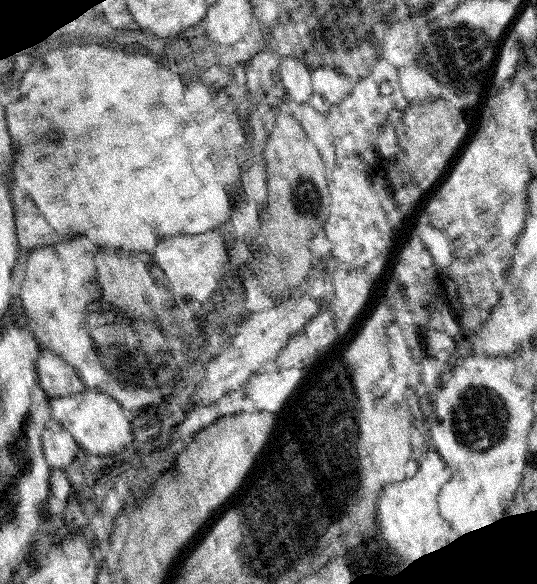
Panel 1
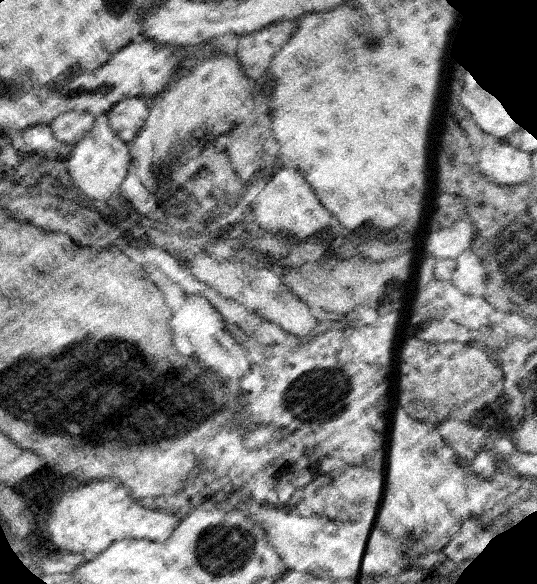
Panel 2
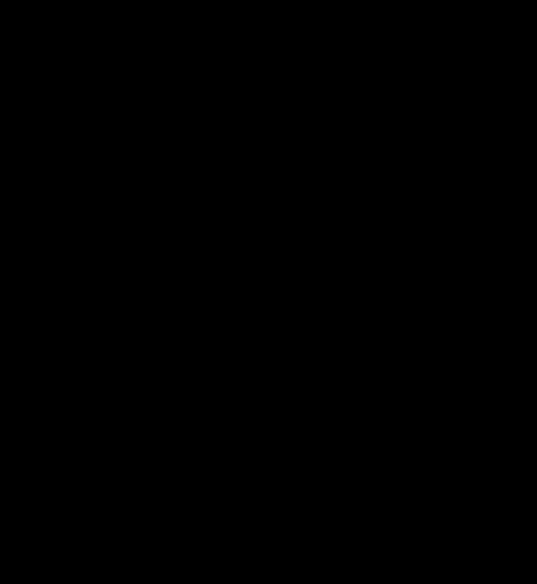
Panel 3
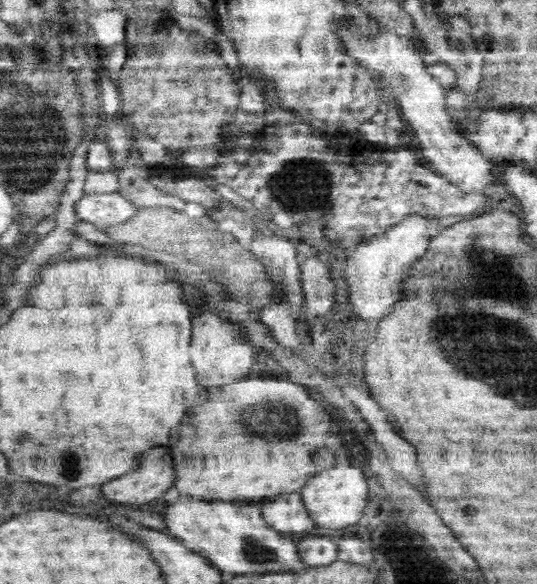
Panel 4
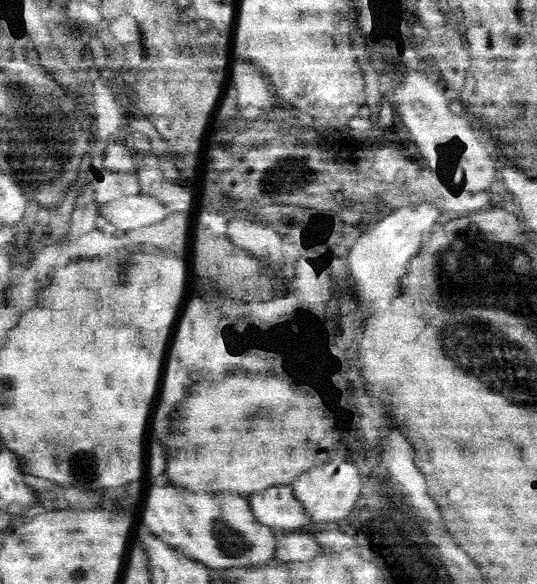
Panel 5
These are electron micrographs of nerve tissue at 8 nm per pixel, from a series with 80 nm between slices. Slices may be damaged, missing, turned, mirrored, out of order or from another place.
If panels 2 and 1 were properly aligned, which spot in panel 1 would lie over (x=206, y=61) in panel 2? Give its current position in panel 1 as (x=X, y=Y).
(x=33, y=286)

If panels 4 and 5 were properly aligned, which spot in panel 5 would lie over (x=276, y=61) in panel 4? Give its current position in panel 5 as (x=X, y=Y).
(x=260, y=58)

